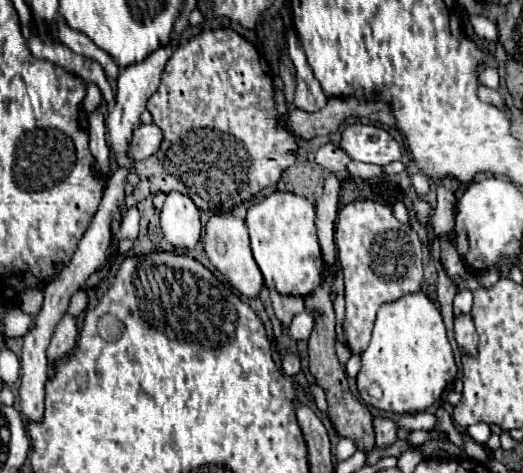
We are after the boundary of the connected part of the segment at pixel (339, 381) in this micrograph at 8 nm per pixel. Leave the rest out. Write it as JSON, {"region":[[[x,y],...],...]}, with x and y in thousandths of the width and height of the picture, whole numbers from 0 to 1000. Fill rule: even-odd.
{"region":[[[623,573],[623,586],[616,594],[616,603],[589,628],[581,628],[585,649],[604,649],[616,658],[616,674],[604,679],[600,700],[593,708],[589,721],[589,751],[593,751],[593,789],[604,797],[608,814],[623,827],[623,844],[627,844],[627,877],[635,886],[635,894],[646,907],[650,924],[669,924],[681,932],[681,941],[688,949],[707,953],[715,945],[715,907],[711,907],[711,877],[704,869],[700,856],[692,856],[688,844],[681,844],[669,822],[665,822],[665,805],[662,805],[662,789],[658,776],[650,772],[642,742],[639,742],[639,725],[642,725],[642,704],[639,700],[623,700],[623,696],[639,696],[639,653],[635,653],[635,636],[631,636],[631,607],[635,607],[635,581],[631,573]]]}

